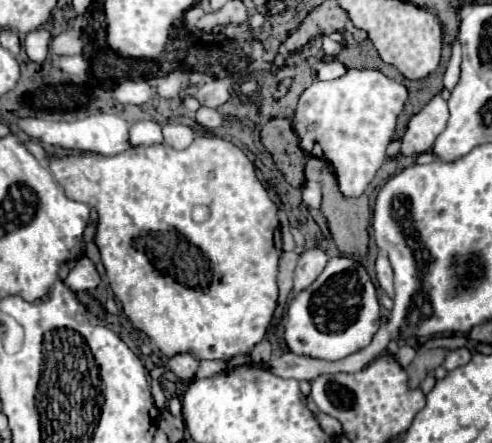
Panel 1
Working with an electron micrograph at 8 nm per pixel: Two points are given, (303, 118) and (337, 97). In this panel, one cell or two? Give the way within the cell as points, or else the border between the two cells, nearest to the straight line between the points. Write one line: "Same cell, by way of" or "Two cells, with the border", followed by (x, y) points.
Same cell, by way of (320, 116)

